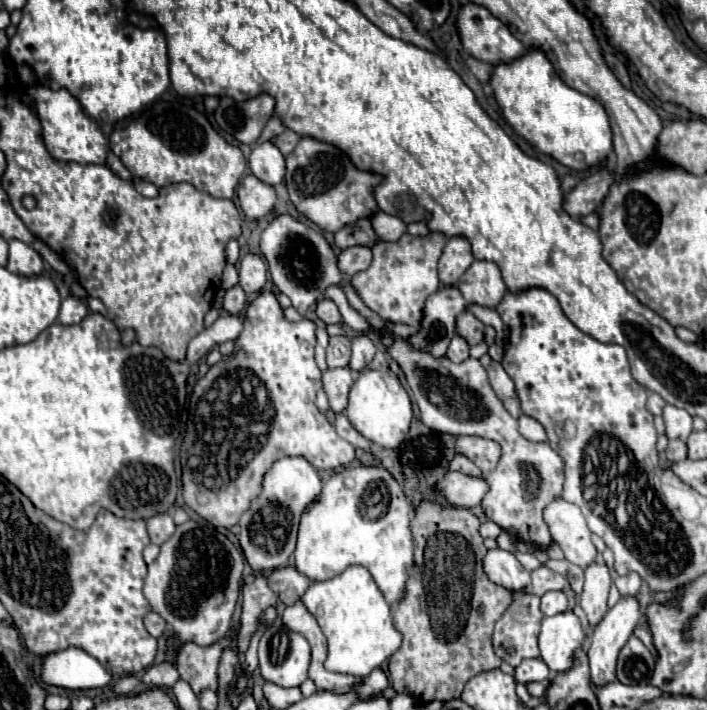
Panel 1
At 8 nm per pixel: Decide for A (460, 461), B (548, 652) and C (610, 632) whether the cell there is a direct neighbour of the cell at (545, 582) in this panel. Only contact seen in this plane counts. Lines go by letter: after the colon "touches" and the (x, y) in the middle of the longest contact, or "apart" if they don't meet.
A: apart
B: apart
C: apart

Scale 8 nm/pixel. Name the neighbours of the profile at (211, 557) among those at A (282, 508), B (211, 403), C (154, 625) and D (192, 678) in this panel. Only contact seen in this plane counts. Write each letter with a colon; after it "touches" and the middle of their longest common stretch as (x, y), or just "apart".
A: touches (243, 554)
B: touches (209, 523)
C: touches (161, 617)
D: touches (206, 645)

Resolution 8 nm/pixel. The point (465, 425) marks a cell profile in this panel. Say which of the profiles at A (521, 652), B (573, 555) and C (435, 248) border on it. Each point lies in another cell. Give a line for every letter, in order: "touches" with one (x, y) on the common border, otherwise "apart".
A: apart
B: touches (543, 518)
C: touches (365, 303)

